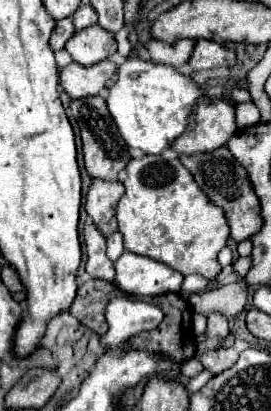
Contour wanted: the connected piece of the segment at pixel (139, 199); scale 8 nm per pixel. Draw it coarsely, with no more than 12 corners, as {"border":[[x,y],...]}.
{"border":[[178,158],[130,160],[124,248],[214,280],[230,234]]}

